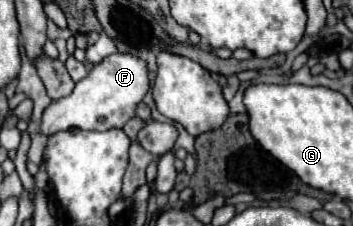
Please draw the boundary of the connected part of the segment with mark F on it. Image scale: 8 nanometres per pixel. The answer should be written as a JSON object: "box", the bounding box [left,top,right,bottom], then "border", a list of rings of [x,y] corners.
{"box":[40,53,150,135],"border":[[[114,53],[106,57],[102,63],[98,63],[88,77],[76,83],[74,91],[58,101],[52,101],[40,121],[40,133],[44,135],[54,135],[60,131],[68,131],[72,127],[78,129],[112,129],[112,127],[122,127],[128,119],[134,117],[136,105],[142,101],[150,87],[148,81],[148,69],[146,63],[140,57],[134,55],[124,55],[124,53]]]}

